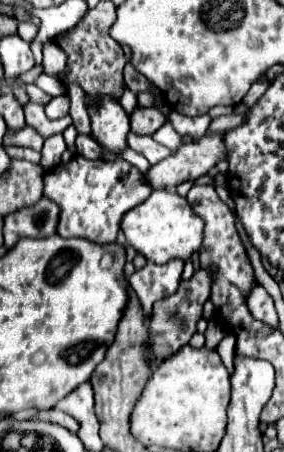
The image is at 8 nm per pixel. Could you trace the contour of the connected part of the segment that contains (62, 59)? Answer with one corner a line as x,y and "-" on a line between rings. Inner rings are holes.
47,42
43,46
43,66
47,76
63,80
67,72
67,56
65,52
61,52
61,48
55,42

